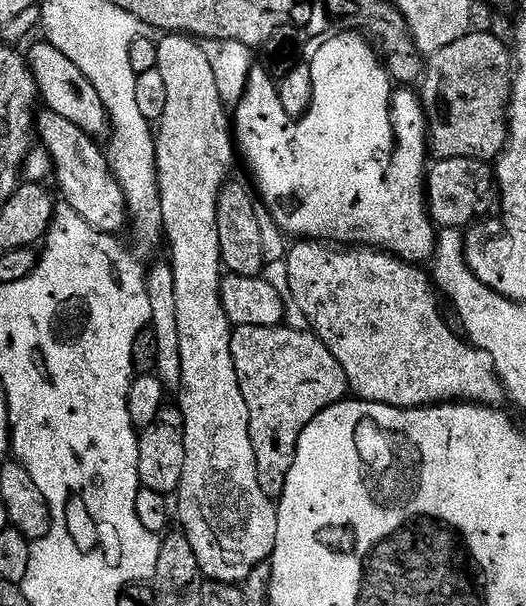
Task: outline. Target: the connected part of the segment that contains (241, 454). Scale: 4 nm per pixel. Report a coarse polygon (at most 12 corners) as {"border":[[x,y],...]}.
{"border":[[157,42],[185,421],[180,529],[210,582],[273,557],[221,299],[235,138],[201,42]]}

